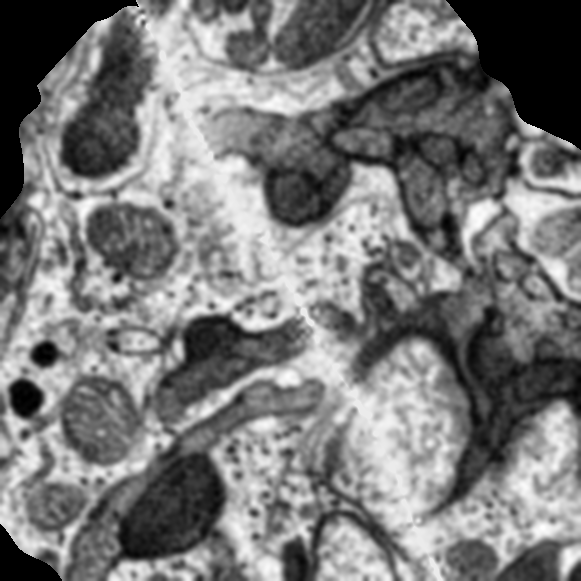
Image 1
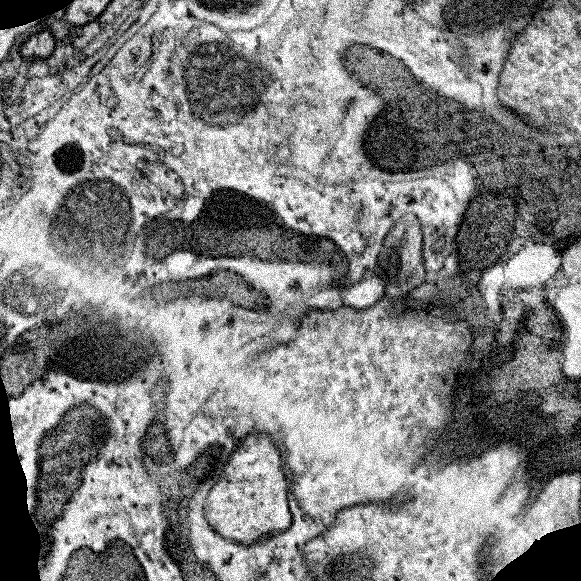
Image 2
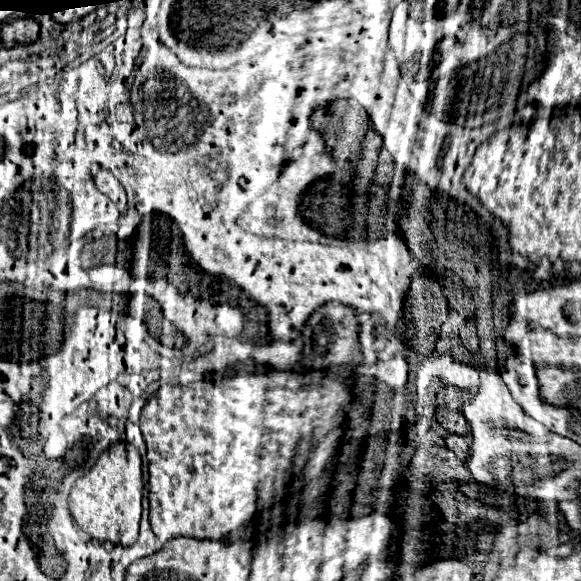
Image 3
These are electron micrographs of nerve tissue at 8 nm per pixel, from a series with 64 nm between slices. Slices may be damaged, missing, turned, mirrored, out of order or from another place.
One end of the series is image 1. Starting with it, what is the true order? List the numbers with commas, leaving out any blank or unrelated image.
1, 3, 2

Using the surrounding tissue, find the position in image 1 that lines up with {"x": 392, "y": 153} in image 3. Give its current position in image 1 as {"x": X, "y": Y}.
{"x": 301, "y": 116}

